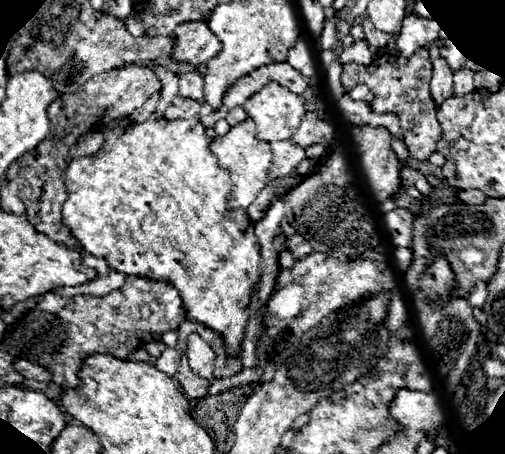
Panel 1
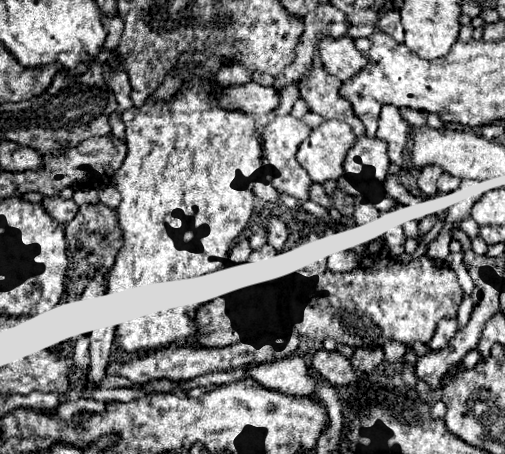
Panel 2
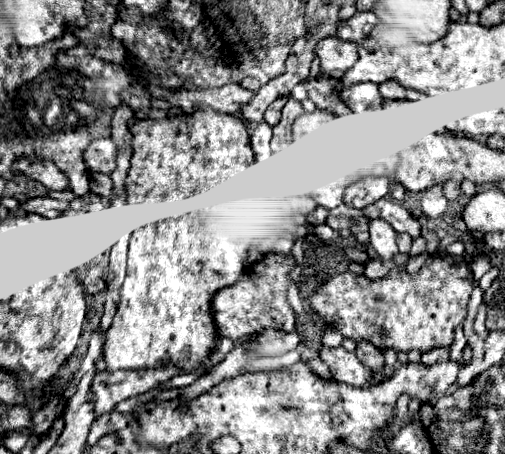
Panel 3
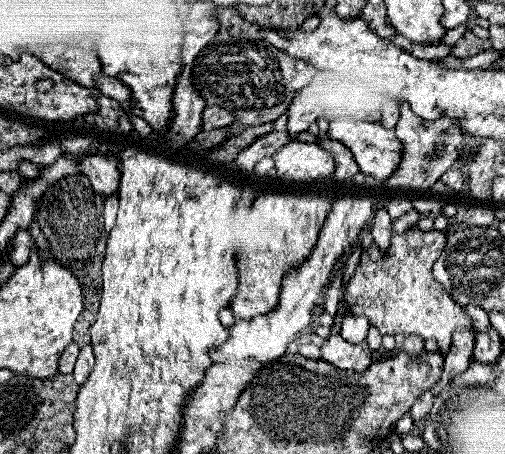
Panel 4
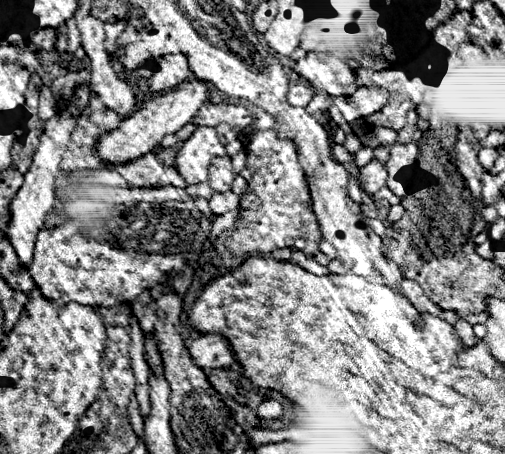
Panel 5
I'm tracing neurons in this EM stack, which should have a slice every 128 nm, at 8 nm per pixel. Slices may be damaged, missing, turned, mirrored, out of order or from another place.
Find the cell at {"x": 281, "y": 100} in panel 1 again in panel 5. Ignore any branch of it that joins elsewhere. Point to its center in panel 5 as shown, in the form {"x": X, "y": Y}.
{"x": 194, "y": 161}

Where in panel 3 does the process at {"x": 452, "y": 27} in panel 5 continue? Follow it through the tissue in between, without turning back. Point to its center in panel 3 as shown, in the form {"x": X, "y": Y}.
{"x": 422, "y": 311}

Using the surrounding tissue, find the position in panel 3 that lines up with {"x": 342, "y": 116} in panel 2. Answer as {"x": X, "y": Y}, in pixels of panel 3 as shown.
{"x": 336, "y": 103}

